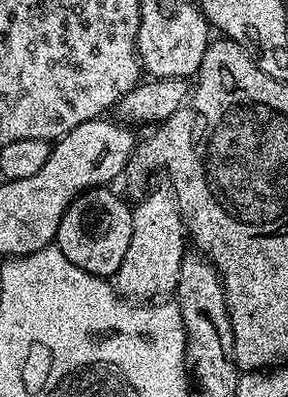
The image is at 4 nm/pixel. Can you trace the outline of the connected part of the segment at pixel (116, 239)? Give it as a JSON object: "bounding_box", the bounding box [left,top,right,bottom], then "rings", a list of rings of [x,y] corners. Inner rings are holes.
{"bounding_box":[54,187,132,278],"rings":[[[111,187],[91,188],[86,190],[78,198],[74,198],[74,202],[70,202],[70,206],[66,210],[66,214],[62,214],[62,222],[56,231],[54,241],[55,247],[62,250],[62,254],[66,254],[66,258],[70,258],[70,262],[74,262],[74,266],[78,266],[82,270],[86,270],[95,276],[105,278],[115,277],[116,271],[125,257],[126,248],[130,243],[132,211],[130,204],[127,204],[120,196],[112,193]]]}

